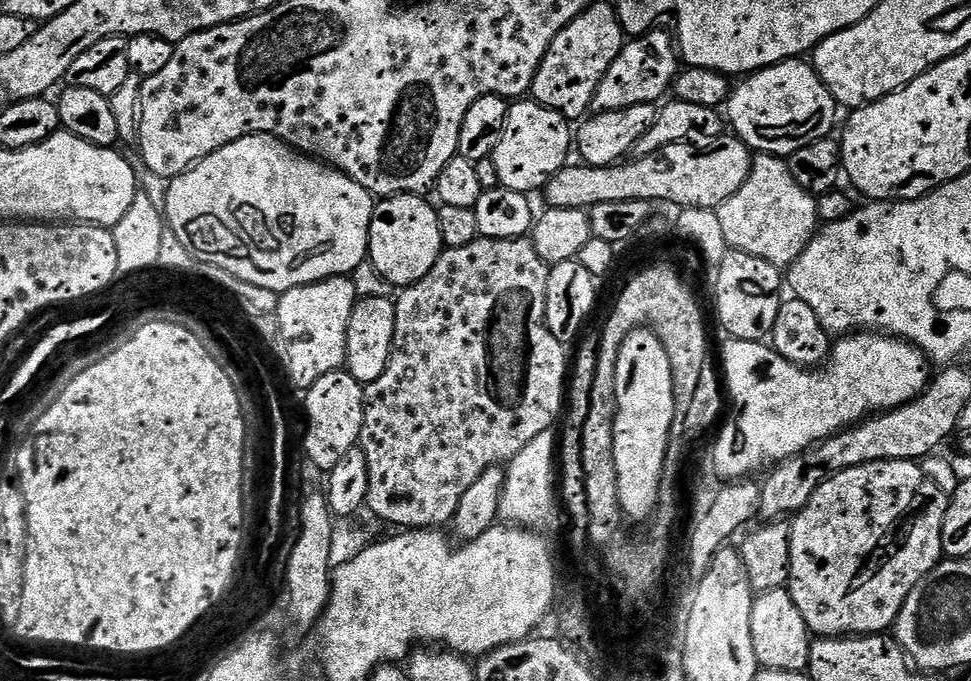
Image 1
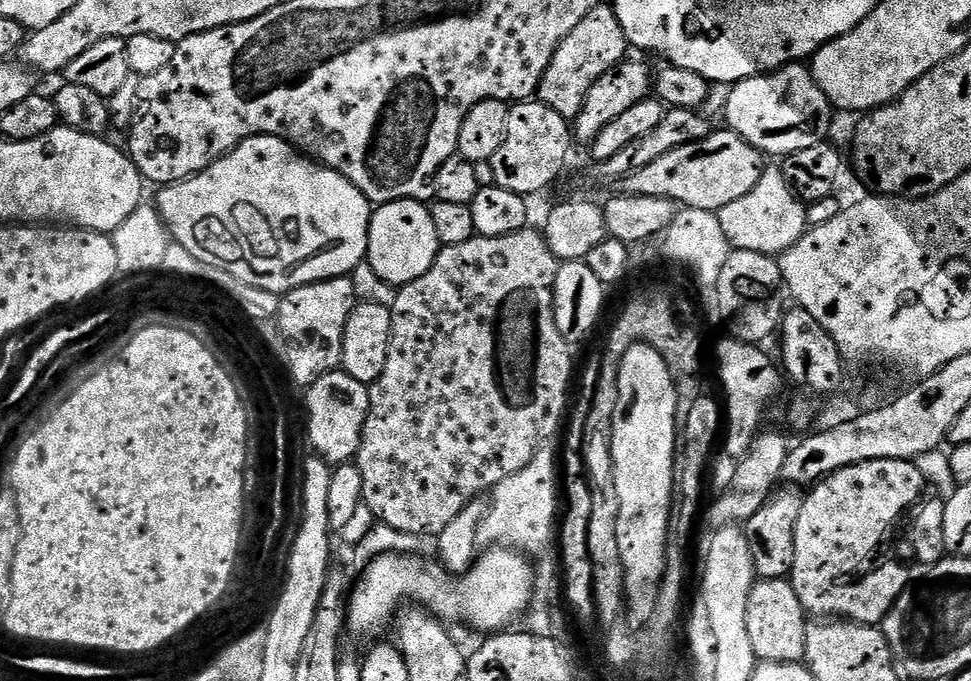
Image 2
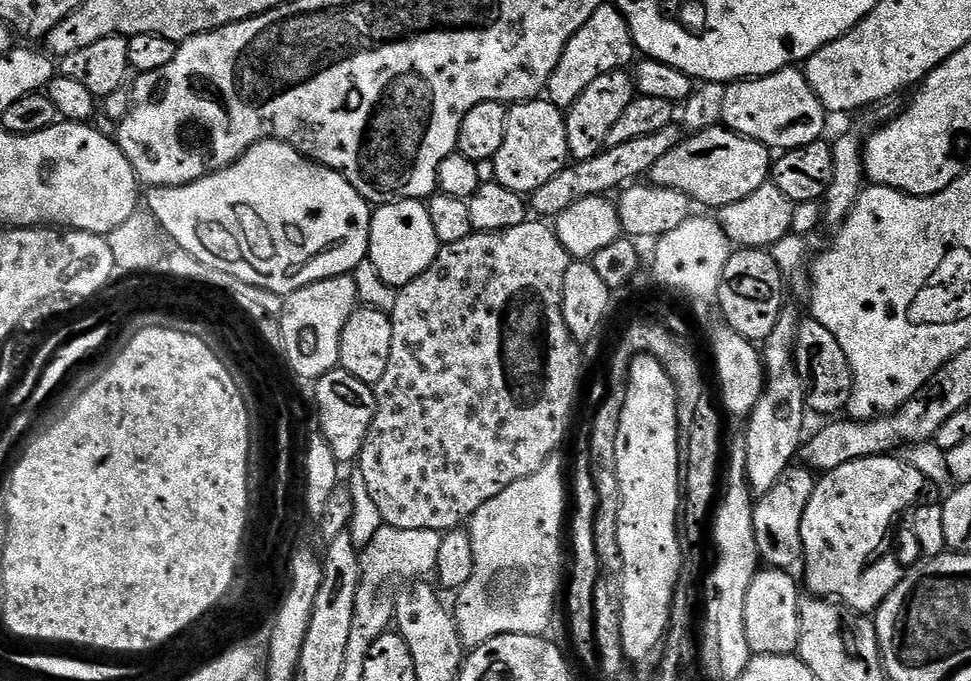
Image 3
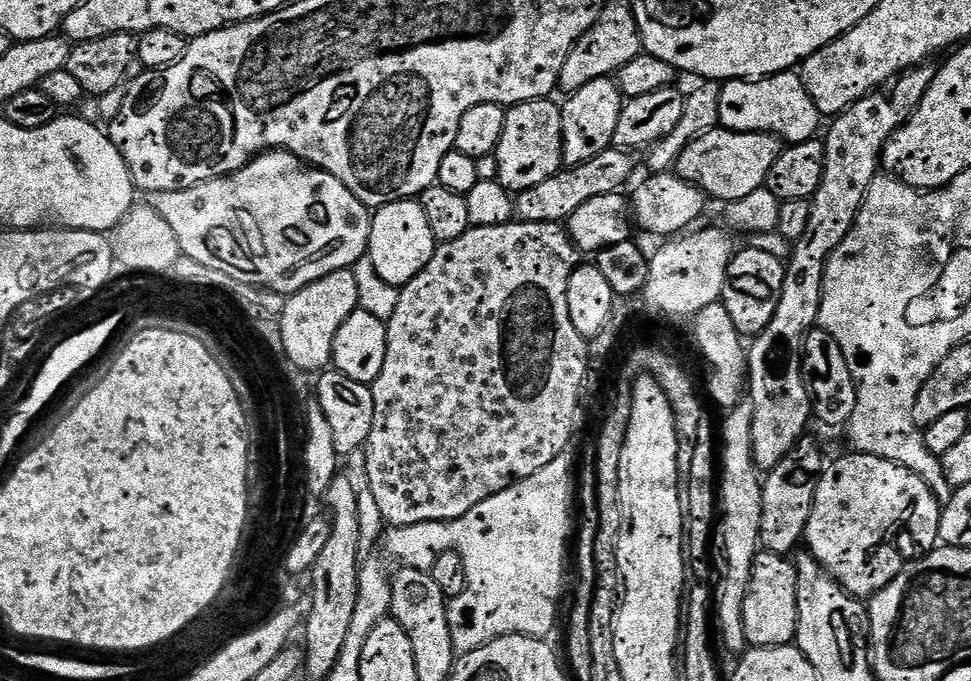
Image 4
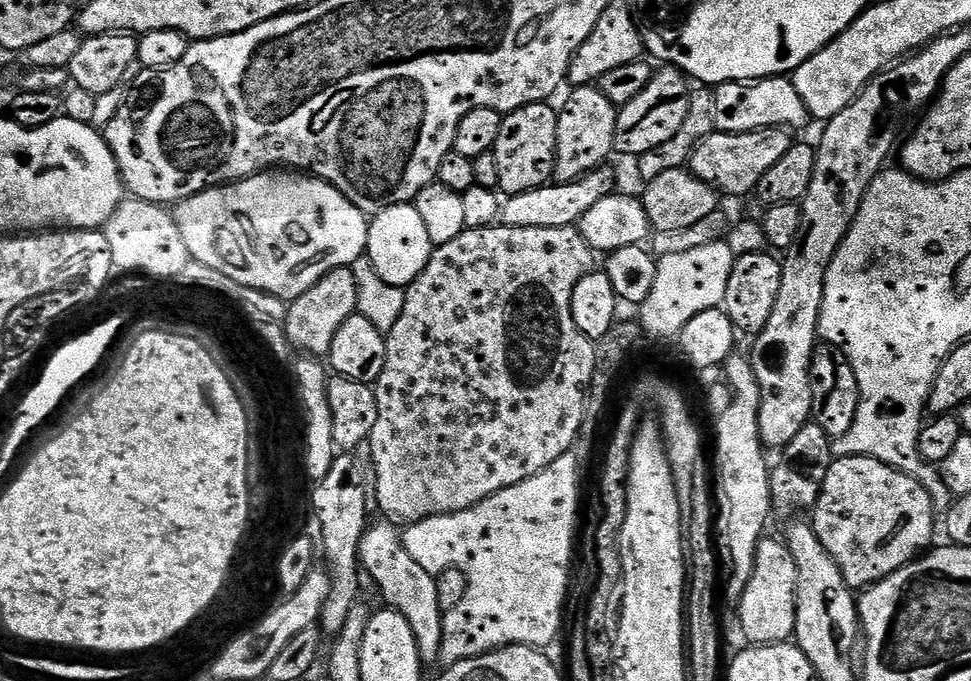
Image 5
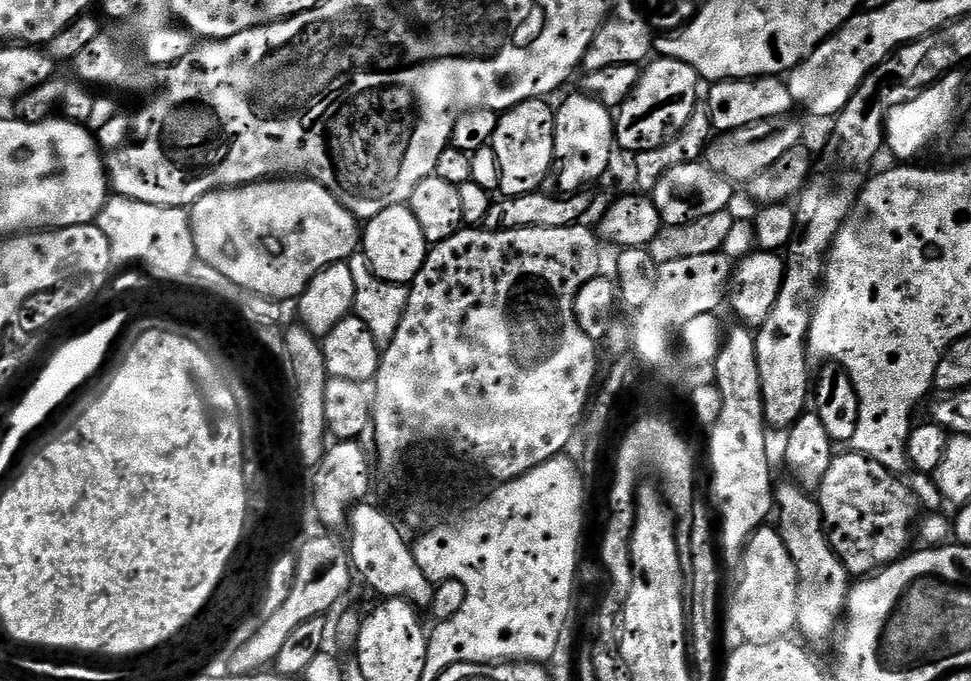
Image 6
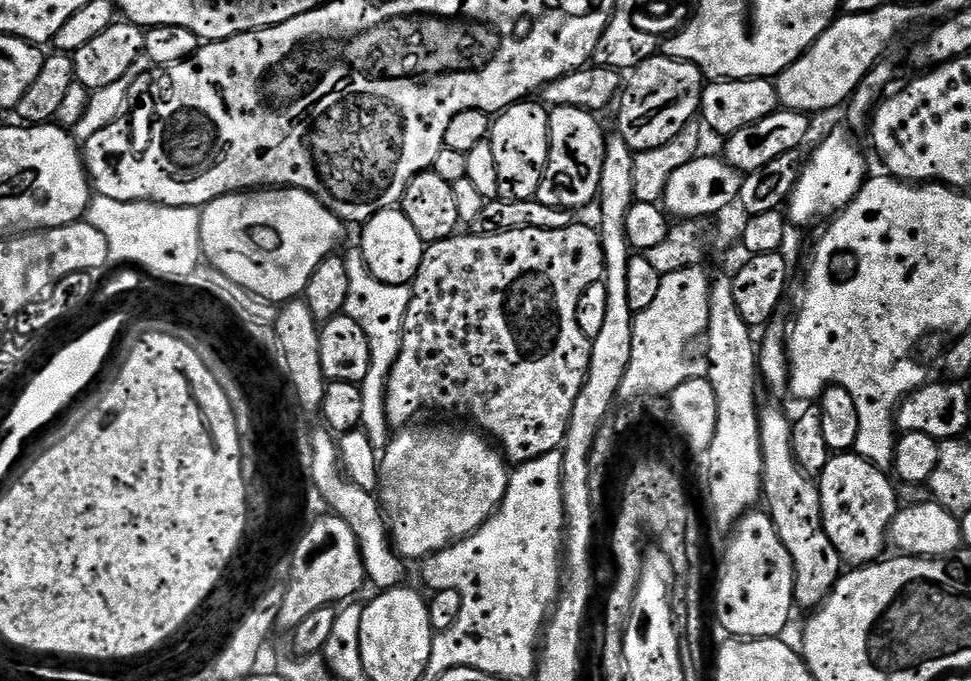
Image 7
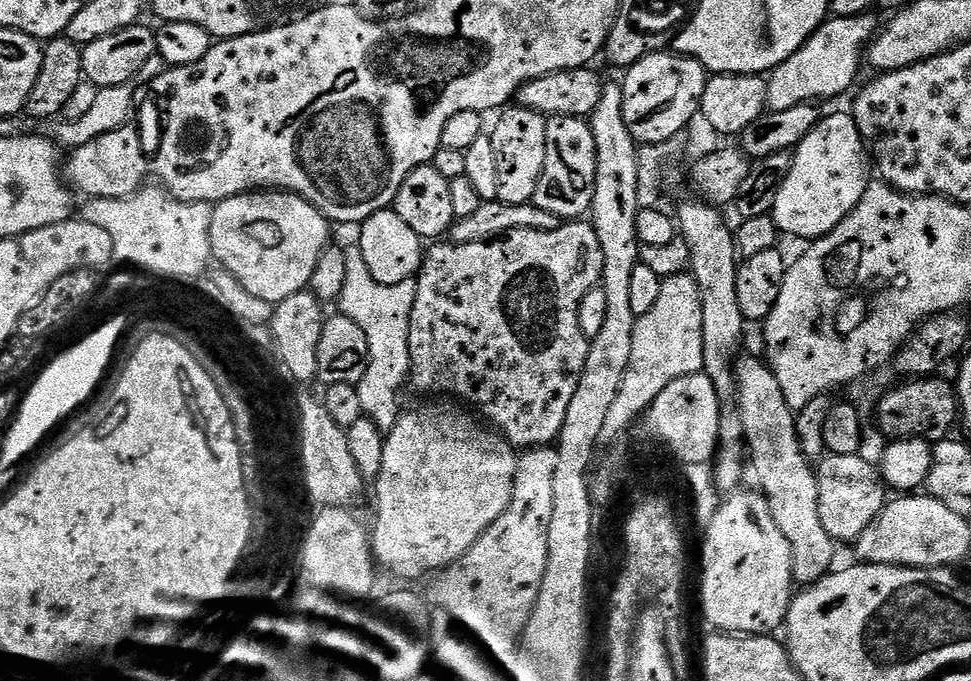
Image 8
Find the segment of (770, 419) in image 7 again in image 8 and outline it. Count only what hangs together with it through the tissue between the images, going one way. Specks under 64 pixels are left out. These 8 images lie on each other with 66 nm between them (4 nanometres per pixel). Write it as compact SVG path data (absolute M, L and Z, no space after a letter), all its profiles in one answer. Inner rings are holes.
M743 356L735 361L736 387L750 468L756 471L759 491L764 493L774 522L778 522L778 530L782 530L786 542L790 542L793 581L800 586L816 584L833 571L838 548L837 541L826 534L822 514L818 512L817 469L798 442L794 410L786 402L771 367L761 357L760 361L756 356Z

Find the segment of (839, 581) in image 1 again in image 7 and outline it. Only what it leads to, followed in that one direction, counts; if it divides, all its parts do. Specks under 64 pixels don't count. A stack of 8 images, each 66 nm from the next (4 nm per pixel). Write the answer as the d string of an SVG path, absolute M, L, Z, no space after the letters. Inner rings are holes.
M860 454L833 455L828 467L820 471L818 487L824 529L841 561L849 560L849 565L871 564L885 555L884 543L889 543L892 519L902 507L897 485L888 481L888 475Z

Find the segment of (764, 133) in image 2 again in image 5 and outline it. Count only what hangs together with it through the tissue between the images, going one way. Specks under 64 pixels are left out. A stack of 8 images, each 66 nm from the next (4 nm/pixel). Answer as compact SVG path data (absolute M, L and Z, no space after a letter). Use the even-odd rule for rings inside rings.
M769 76L766 80L721 84L715 89L713 114L715 131L753 132L759 128L787 128L797 130L810 124L810 117L798 90L794 90L788 76Z

